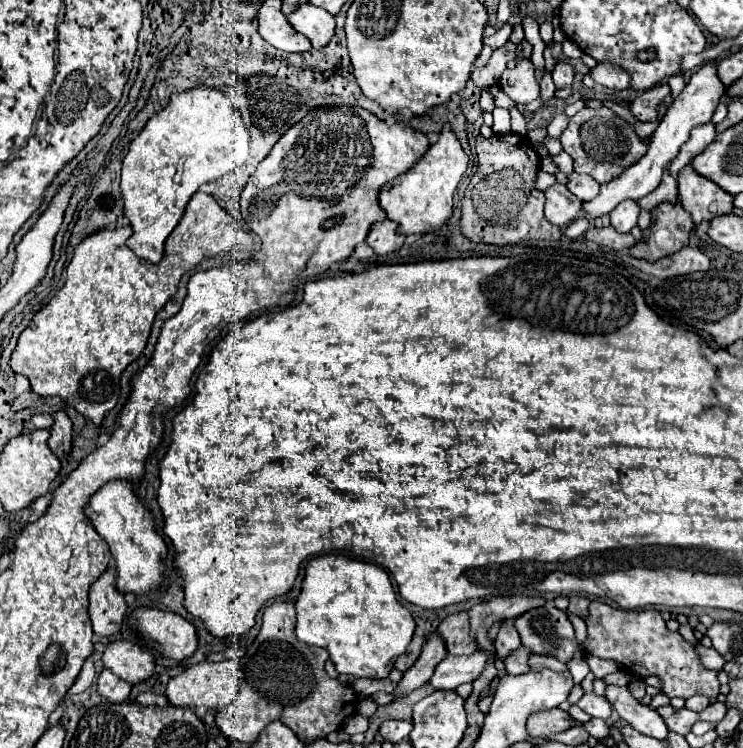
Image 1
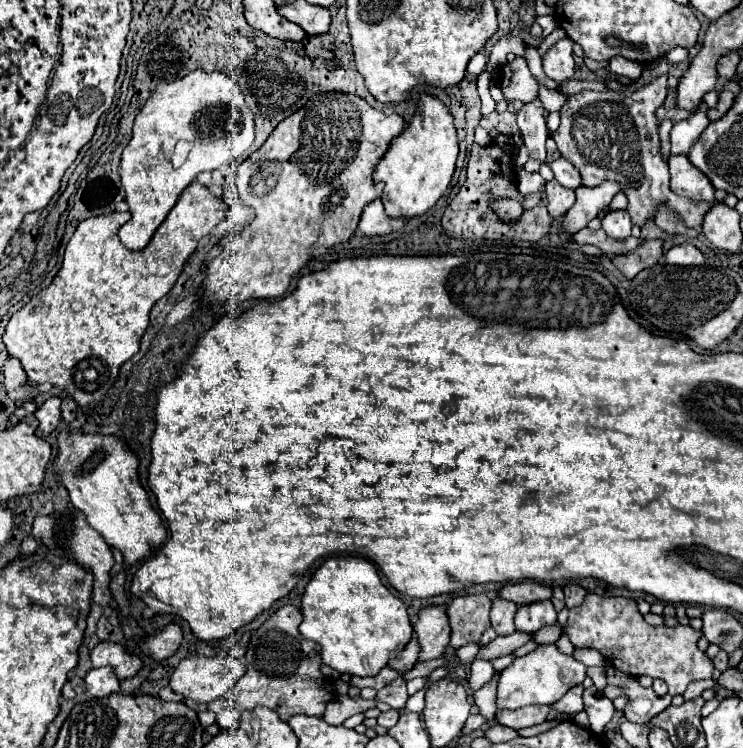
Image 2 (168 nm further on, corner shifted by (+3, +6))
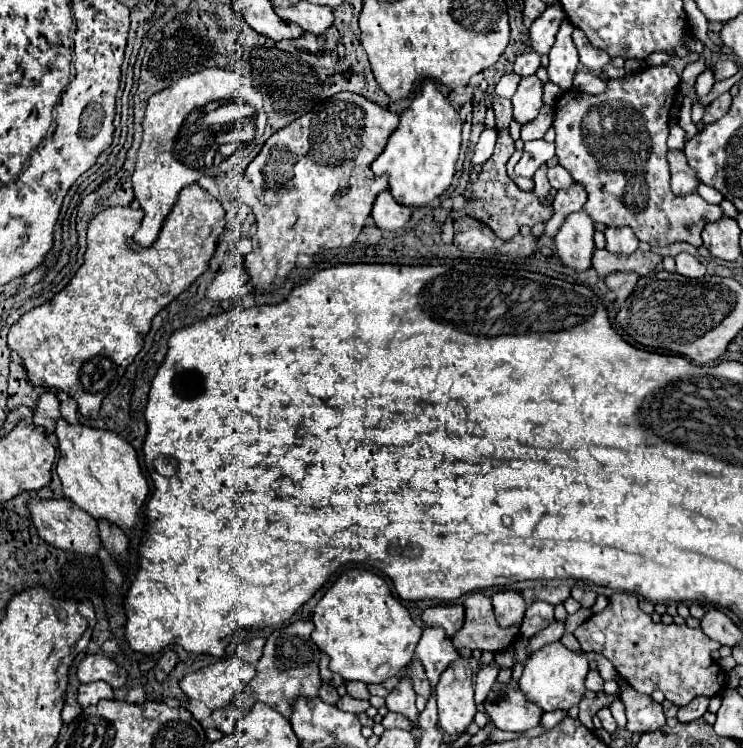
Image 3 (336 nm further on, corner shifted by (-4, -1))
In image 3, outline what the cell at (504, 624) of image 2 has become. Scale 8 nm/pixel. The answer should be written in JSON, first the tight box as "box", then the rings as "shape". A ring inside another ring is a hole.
{"box":[491,589,527,627],"shape":[[[509,589],[509,591],[493,593],[491,601],[493,601],[493,607],[495,607],[495,617],[497,617],[501,627],[509,627],[509,625],[521,623],[523,613],[527,609],[527,603],[523,601],[519,591]]]}

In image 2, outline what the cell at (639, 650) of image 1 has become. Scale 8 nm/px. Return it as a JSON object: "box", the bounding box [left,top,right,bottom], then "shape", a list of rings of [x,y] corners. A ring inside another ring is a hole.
{"box":[568,594,714,694],"shape":[[[588,594],[582,606],[570,608],[570,616],[568,616],[568,636],[572,640],[572,644],[576,648],[594,648],[598,652],[602,652],[612,664],[614,668],[622,670],[624,674],[630,674],[634,678],[646,674],[652,678],[660,678],[668,684],[668,694],[682,694],[686,690],[686,686],[694,680],[708,680],[712,678],[714,672],[714,662],[702,652],[698,650],[696,642],[702,636],[702,632],[696,632],[692,626],[650,626],[644,616],[638,612],[638,606],[634,600],[630,598],[606,598],[606,596],[596,596],[596,594]]]}

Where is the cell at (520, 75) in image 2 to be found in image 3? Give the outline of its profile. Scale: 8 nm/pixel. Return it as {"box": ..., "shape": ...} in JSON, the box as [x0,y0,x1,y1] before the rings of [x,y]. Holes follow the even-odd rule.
{"box":[511,75,543,123],"shape":[[[531,75],[521,79],[515,95],[511,97],[513,103],[513,119],[517,123],[529,123],[537,117],[539,109],[543,107],[543,83]]]}

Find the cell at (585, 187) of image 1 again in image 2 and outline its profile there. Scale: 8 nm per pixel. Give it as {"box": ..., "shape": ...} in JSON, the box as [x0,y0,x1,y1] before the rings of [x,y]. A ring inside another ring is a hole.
{"box":[550,158,580,190],"shape":[[[558,158],[556,162],[550,164],[552,172],[554,172],[554,178],[564,186],[564,188],[570,188],[570,190],[576,190],[580,186],[580,172],[576,172],[576,168],[564,160],[564,158]]]}

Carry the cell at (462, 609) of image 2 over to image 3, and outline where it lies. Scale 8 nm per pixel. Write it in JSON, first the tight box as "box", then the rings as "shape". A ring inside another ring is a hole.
{"box":[451,593,519,653],"shape":[[[471,593],[465,601],[465,623],[463,627],[451,637],[455,649],[461,649],[461,647],[467,647],[467,649],[479,649],[479,651],[491,651],[491,653],[497,653],[497,651],[503,651],[507,649],[509,645],[515,643],[515,639],[519,637],[519,625],[515,627],[499,627],[499,623],[495,621],[495,615],[493,615],[493,605],[491,605],[491,599],[483,593]]]}

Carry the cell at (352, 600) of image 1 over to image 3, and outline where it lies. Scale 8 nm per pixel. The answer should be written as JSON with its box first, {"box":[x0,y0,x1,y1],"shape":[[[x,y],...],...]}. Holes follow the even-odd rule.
{"box":[311,569,421,683],"shape":[[[347,569],[323,599],[317,603],[313,613],[315,631],[311,639],[317,647],[329,655],[329,669],[339,673],[345,681],[363,681],[363,683],[383,683],[385,679],[401,673],[411,661],[415,645],[421,639],[421,627],[417,627],[409,615],[409,611],[393,597],[389,585],[379,575],[367,569]]]}

